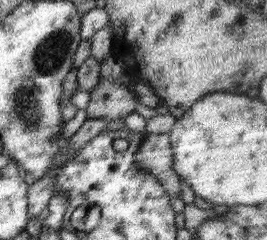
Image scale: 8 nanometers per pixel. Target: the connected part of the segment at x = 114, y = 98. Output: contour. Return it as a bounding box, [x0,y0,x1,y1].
[86,79,138,121]

